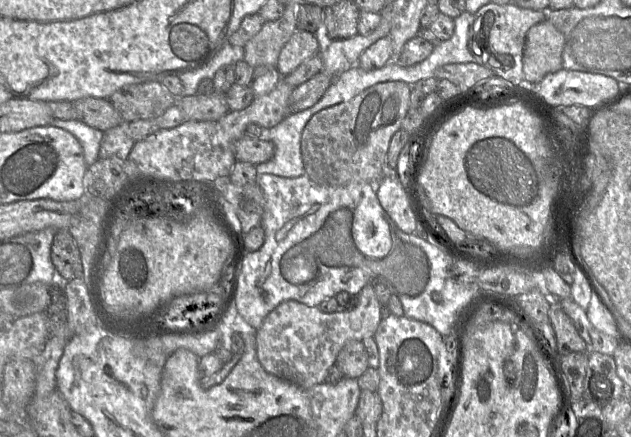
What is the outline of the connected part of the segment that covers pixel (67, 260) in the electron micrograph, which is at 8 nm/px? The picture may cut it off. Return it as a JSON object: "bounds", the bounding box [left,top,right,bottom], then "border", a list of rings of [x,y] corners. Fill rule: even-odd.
{"bounds":[51,229,83,280],"border":[[[68,229],[56,231],[51,247],[51,259],[59,276],[64,280],[83,278],[81,254]]]}

